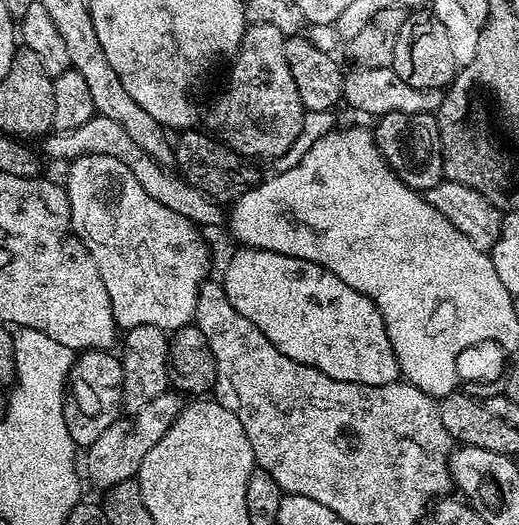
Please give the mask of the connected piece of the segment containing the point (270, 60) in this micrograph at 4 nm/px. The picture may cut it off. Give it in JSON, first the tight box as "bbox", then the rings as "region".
{"bbox":[204,23,304,162],"region":[[[251,23],[229,65],[230,85],[226,93],[204,116],[205,127],[237,156],[250,162],[273,162],[291,148],[300,134],[304,109],[284,58],[286,38],[276,26]]]}

